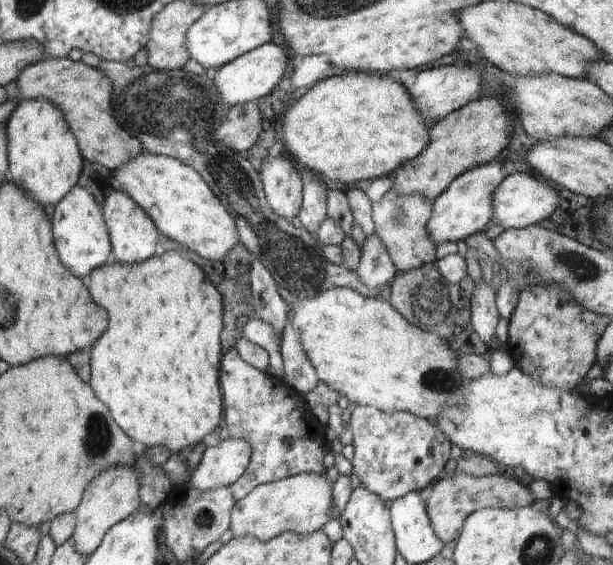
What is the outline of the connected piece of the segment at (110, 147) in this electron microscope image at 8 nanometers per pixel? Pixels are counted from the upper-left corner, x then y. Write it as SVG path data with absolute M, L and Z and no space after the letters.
M69 56L49 57L26 67L17 82L21 91L19 102L46 97L63 109L71 129L82 146L83 155L89 161L117 171L147 151L143 142L129 133L116 118L114 79L101 68L88 65L82 60L73 61Z

